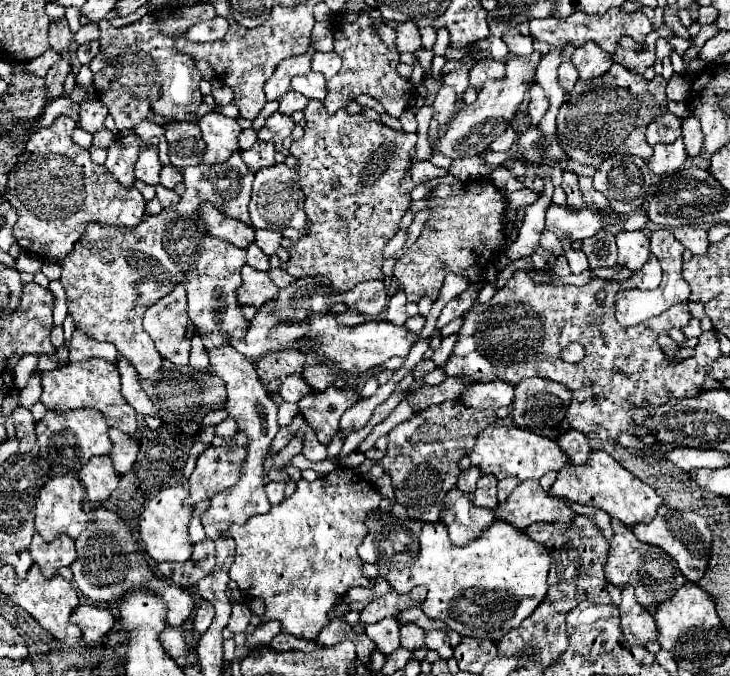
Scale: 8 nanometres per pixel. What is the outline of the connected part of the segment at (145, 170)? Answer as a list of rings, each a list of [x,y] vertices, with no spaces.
[[[157,147],[143,149],[143,153],[137,157],[137,163],[135,163],[135,177],[141,179],[143,183],[157,185],[159,171],[161,171],[161,163],[157,157]]]

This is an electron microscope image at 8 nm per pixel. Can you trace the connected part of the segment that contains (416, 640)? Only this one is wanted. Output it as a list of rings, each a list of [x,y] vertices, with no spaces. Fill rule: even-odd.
[[[401,625],[401,647],[403,649],[409,649],[409,651],[415,651],[415,649],[421,649],[423,647],[423,635],[425,631],[417,625]]]

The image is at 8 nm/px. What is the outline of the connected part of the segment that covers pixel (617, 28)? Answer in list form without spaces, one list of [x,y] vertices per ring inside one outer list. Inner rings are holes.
[[[609,9],[605,15],[587,15],[587,13],[573,13],[569,19],[561,21],[555,17],[547,17],[547,19],[531,19],[529,23],[529,31],[533,35],[533,39],[537,41],[545,41],[549,45],[561,45],[561,43],[571,43],[575,47],[593,41],[597,43],[601,49],[605,49],[607,53],[615,51],[617,39],[623,35],[631,35],[637,43],[645,43],[647,33],[651,31],[651,21],[645,17],[643,11],[635,11],[635,13],[623,13],[619,9]]]

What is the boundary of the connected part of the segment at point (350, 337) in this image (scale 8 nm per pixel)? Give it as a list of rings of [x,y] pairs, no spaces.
[[[313,315],[311,329],[309,329],[309,341],[307,345],[317,351],[321,359],[333,361],[339,371],[347,373],[365,373],[375,365],[385,363],[391,357],[407,357],[411,351],[411,345],[415,343],[417,333],[409,331],[405,325],[397,327],[389,321],[365,321],[355,327],[345,327],[335,323],[333,315]]]

